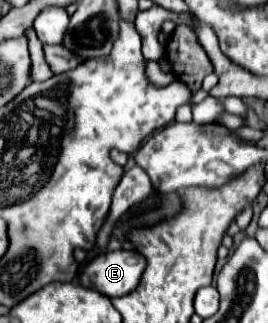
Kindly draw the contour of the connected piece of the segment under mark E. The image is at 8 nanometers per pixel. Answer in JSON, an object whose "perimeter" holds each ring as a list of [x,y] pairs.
{"perimeter":[[[105,251],[79,269],[79,283],[107,297],[133,291],[145,269],[145,259],[135,251]]]}

